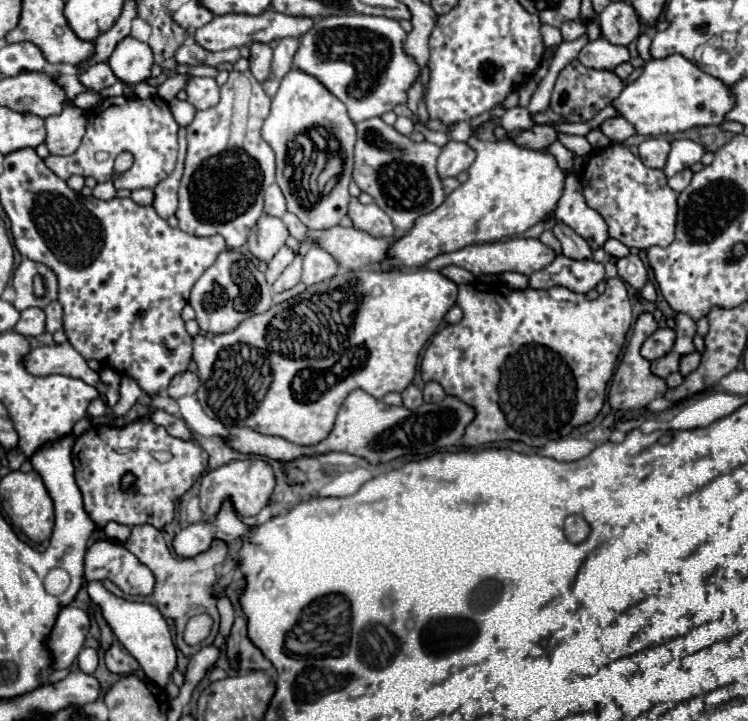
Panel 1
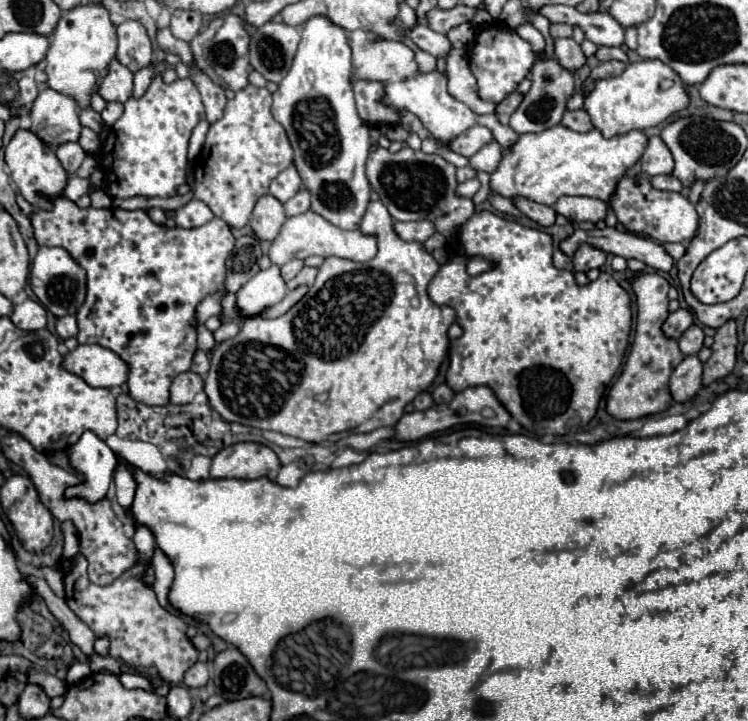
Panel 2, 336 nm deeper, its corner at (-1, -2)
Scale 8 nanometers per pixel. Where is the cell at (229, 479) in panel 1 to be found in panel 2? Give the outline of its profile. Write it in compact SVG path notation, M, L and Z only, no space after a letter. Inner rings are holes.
M237 442L219 450L211 462L211 478L277 478L281 462L277 454L259 442Z

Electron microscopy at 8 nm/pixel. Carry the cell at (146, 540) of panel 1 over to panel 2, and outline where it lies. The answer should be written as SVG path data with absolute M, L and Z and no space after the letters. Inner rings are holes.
M77 554L63 576L65 598L69 608L95 632L97 638L109 638L109 656L121 658L133 668L155 666L163 682L181 684L185 672L197 662L197 650L185 634L187 624L179 616L163 610L155 592L143 584L143 570L145 566L137 562L113 584L97 586L87 576L87 560L83 554Z

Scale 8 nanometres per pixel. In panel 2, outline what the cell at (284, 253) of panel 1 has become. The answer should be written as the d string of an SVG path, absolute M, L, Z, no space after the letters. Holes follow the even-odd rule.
M269 266L239 288L237 306L243 310L243 316L259 316L275 302L281 302L285 296L287 286L279 274L279 268Z

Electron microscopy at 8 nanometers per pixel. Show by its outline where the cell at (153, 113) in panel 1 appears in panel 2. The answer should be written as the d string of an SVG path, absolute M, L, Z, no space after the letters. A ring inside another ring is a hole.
M155 74L151 80L149 90L141 98L129 98L125 102L125 112L123 116L111 126L111 134L117 136L111 138L111 148L109 144L103 146L101 154L97 154L99 162L105 162L105 170L113 172L113 162L115 162L115 152L117 152L117 180L115 180L115 196L117 198L133 198L133 196L143 196L143 198L171 198L177 194L177 188L185 182L187 172L187 142L191 136L191 130L205 118L205 108L201 102L201 94L195 88L195 84L189 78L175 80L171 84L163 82L161 74Z

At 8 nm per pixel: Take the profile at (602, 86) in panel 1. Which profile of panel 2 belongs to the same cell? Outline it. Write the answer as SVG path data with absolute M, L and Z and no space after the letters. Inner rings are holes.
M609 60L609 62L599 64L599 66L597 66L597 68L591 72L589 80L585 82L583 92L589 92L589 90L593 88L593 82L595 82L595 80L599 80L599 78L611 78L611 76L619 76L619 74L621 74L625 68L627 68L627 64L625 64L625 62L619 62L619 60Z

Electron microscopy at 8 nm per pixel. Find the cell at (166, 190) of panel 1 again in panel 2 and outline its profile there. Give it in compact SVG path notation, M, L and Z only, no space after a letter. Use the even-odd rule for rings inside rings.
M191 200L187 202L183 208L177 210L175 214L175 222L179 228L197 228L207 224L215 214L211 212L211 208L205 202L199 200Z

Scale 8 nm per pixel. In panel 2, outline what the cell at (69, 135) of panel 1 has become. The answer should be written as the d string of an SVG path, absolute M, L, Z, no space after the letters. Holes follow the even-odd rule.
M69 142L69 144L63 144L55 150L59 162L63 164L63 168L67 170L69 176L75 176L75 172L79 170L83 158L85 158L85 150L77 144L77 142Z

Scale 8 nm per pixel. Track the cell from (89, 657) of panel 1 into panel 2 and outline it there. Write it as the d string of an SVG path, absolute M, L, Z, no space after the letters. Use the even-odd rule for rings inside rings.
M75 662L75 664L69 668L69 672L67 672L67 684L71 686L71 684L79 682L81 678L87 678L89 674L91 674L91 670L89 670L89 664L87 664L87 662Z

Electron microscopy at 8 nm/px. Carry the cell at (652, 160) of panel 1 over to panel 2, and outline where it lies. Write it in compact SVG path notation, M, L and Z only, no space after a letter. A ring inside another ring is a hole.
M659 136L649 138L649 144L641 156L641 168L647 176L673 172L673 156Z

